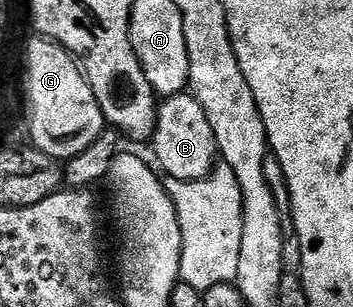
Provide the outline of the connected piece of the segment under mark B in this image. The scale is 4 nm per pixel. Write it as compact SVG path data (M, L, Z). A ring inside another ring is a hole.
M186 91L167 97L159 104L152 144L156 165L158 160L157 168L172 181L204 179L213 171L220 157L216 135L212 123L208 123L204 107L200 107L198 100Z

